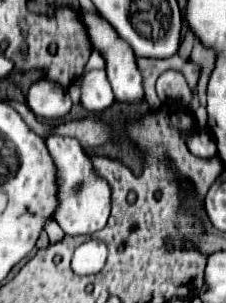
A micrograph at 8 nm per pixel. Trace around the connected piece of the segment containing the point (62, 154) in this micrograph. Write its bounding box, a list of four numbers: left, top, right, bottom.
[46,135,110,235]

